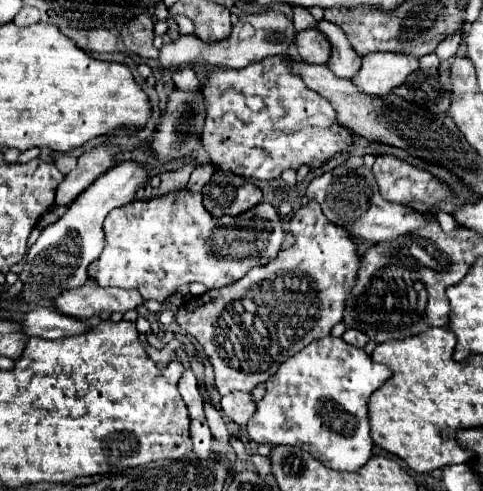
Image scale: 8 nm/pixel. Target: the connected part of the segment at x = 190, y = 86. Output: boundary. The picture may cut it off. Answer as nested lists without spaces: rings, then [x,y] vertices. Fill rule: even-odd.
[[[188,65],[174,69],[172,71],[172,81],[182,91],[198,91],[198,85],[200,85],[198,77],[194,75],[194,71]]]

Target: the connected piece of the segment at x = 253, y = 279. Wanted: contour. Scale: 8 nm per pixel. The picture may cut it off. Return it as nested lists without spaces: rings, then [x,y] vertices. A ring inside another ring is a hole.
[[[318,203],[300,207],[290,221],[290,229],[296,237],[296,243],[290,249],[280,251],[278,257],[268,265],[254,267],[246,273],[246,277],[230,287],[210,289],[204,295],[192,297],[176,313],[176,323],[200,343],[204,355],[212,363],[214,385],[220,395],[232,393],[234,389],[252,391],[258,383],[268,381],[280,363],[302,351],[308,343],[326,337],[332,327],[342,321],[346,297],[356,283],[356,271],[360,265],[360,257],[356,253],[356,245],[350,241],[350,233],[326,221]]]

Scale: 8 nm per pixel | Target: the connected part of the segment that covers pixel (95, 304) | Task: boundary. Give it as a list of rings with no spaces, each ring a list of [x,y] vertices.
[[[88,279],[88,283],[82,289],[62,291],[58,299],[52,301],[58,313],[76,319],[88,319],[92,315],[100,315],[100,311],[126,313],[130,309],[136,309],[140,303],[142,295],[138,291],[98,287],[92,279]]]

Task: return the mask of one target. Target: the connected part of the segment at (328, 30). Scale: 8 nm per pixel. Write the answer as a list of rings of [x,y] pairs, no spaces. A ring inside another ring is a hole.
[[[320,21],[318,29],[332,43],[332,55],[330,55],[330,59],[326,63],[328,69],[336,77],[352,79],[352,75],[356,75],[356,69],[360,69],[360,55],[356,55],[356,51],[350,47],[344,31],[340,27],[336,27],[334,23],[328,23],[328,21]]]

